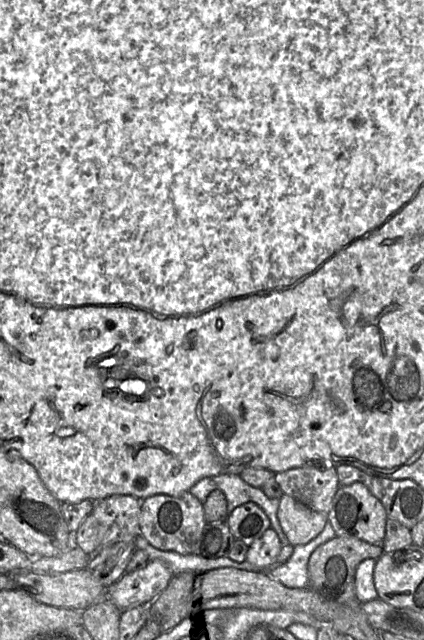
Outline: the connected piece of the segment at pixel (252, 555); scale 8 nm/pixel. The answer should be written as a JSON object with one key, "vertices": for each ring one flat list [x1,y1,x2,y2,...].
{"vertices":[[270,527,262,537,249,546,246,561,256,566,260,571,268,571,277,564,281,548,282,544,277,533]]}

